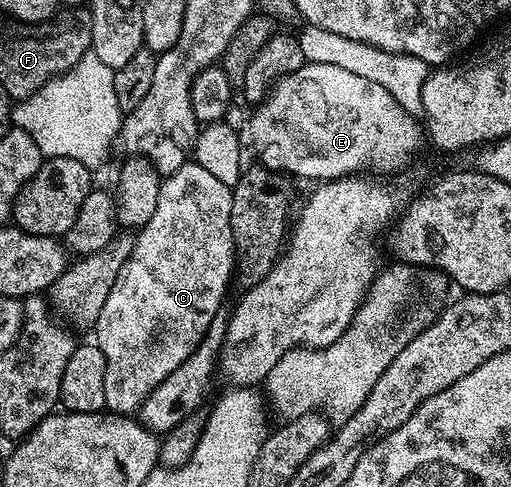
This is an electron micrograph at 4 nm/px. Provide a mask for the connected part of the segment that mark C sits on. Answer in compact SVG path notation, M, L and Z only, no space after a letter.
M186 163L162 180L155 215L136 234L134 250L119 271L95 326L95 344L103 351L107 363L107 383L103 383L103 389L108 412L136 414L147 395L198 349L211 323L222 312L221 300L229 276L235 273L232 202L232 188L219 183L207 167L196 163Z

